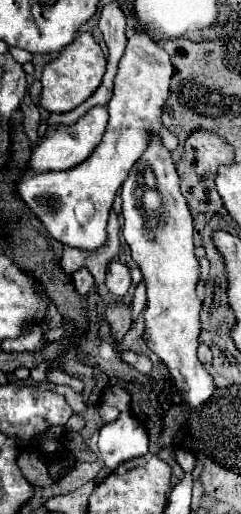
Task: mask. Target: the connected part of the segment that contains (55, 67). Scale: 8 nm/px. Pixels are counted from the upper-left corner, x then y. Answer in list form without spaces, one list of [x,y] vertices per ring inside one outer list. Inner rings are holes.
[[[79,33],[71,45],[67,45],[61,55],[53,61],[49,61],[41,75],[41,107],[45,107],[51,113],[65,113],[87,101],[97,87],[101,85],[101,79],[105,75],[105,55],[99,43],[93,39],[91,33]]]

